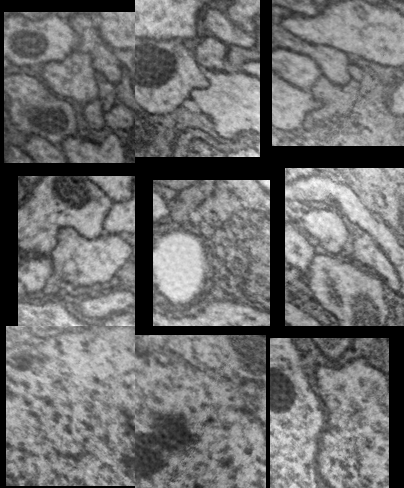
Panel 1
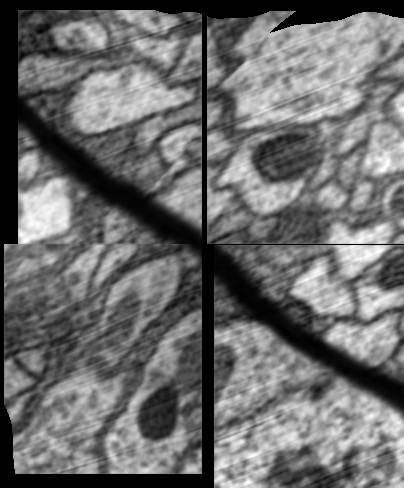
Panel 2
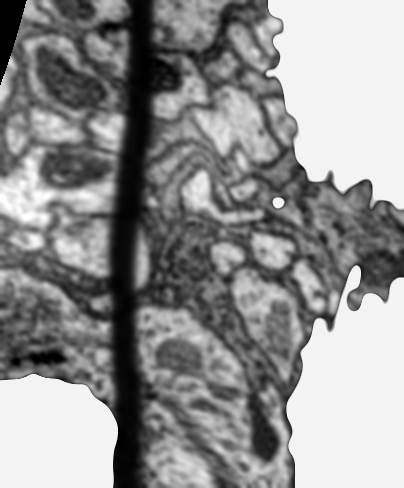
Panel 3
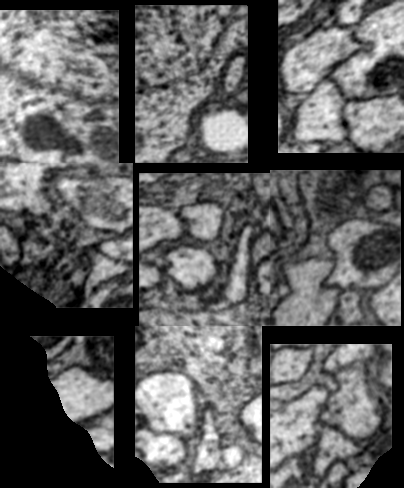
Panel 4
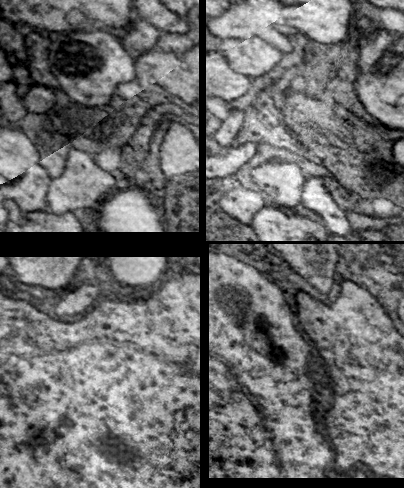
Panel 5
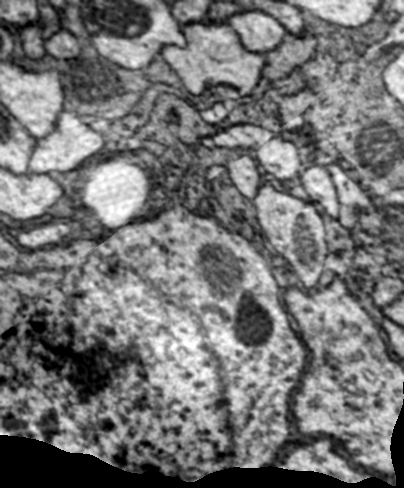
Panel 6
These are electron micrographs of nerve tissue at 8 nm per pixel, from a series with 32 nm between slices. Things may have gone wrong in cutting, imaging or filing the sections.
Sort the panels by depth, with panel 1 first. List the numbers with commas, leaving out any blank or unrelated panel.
1, 2, 6, 4, 3, 5

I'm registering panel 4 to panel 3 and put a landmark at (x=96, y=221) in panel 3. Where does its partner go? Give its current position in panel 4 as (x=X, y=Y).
(x=340, y=60)

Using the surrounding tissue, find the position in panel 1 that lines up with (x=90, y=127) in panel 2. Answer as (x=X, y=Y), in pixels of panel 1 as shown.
(x=391, y=58)

